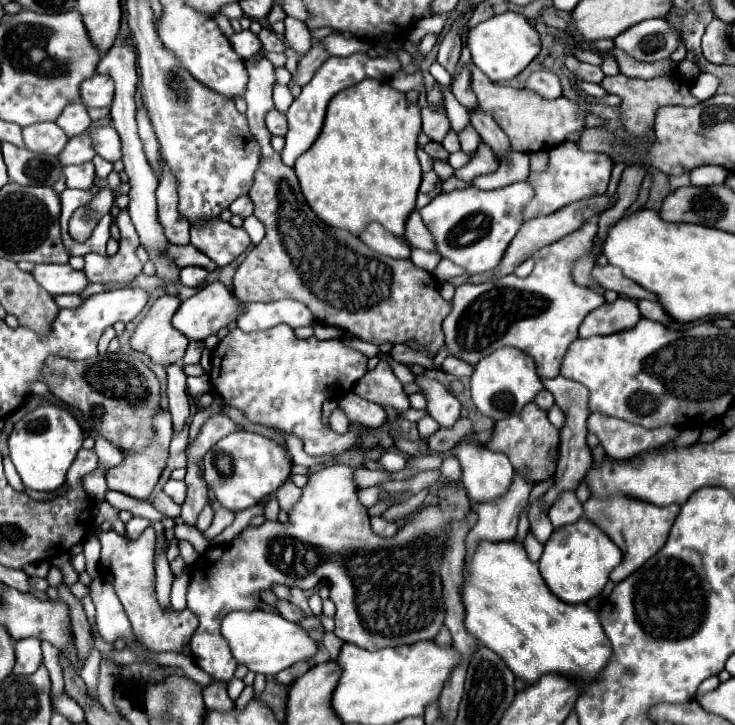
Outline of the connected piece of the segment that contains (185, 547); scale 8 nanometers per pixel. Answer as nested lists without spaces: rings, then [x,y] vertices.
[[[181,541],[178,545],[180,555],[182,556],[183,560],[187,565],[192,565],[199,557],[197,551],[194,549],[192,544],[189,544],[188,542]]]

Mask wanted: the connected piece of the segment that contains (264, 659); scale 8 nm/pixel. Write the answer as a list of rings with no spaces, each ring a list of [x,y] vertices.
[[[252,610],[252,612],[228,612],[222,618],[222,636],[228,640],[232,656],[238,664],[244,664],[254,674],[276,676],[280,670],[290,668],[296,662],[310,660],[316,654],[316,642],[308,632],[294,622],[284,620],[274,610]]]

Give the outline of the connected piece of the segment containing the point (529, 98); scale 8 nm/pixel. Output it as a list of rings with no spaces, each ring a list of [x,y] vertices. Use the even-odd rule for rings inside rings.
[[[470,64],[470,76],[472,76],[472,90],[480,102],[480,110],[488,112],[496,124],[508,134],[512,150],[514,152],[540,152],[550,150],[566,140],[570,132],[576,132],[584,126],[586,112],[572,100],[560,96],[556,100],[544,100],[534,92],[528,90],[514,90],[504,84],[490,82],[484,72],[480,72],[474,64]]]

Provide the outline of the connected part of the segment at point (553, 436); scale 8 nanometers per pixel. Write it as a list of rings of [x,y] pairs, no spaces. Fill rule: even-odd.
[[[532,402],[532,404],[526,404],[520,414],[496,422],[494,436],[488,442],[488,448],[506,454],[516,470],[528,470],[530,468],[532,480],[534,482],[542,482],[542,480],[550,478],[554,474],[554,470],[556,470],[556,464],[552,462],[552,452],[556,452],[558,442],[560,442],[558,428],[554,428],[550,424],[548,416],[546,416],[546,412],[542,412]]]

